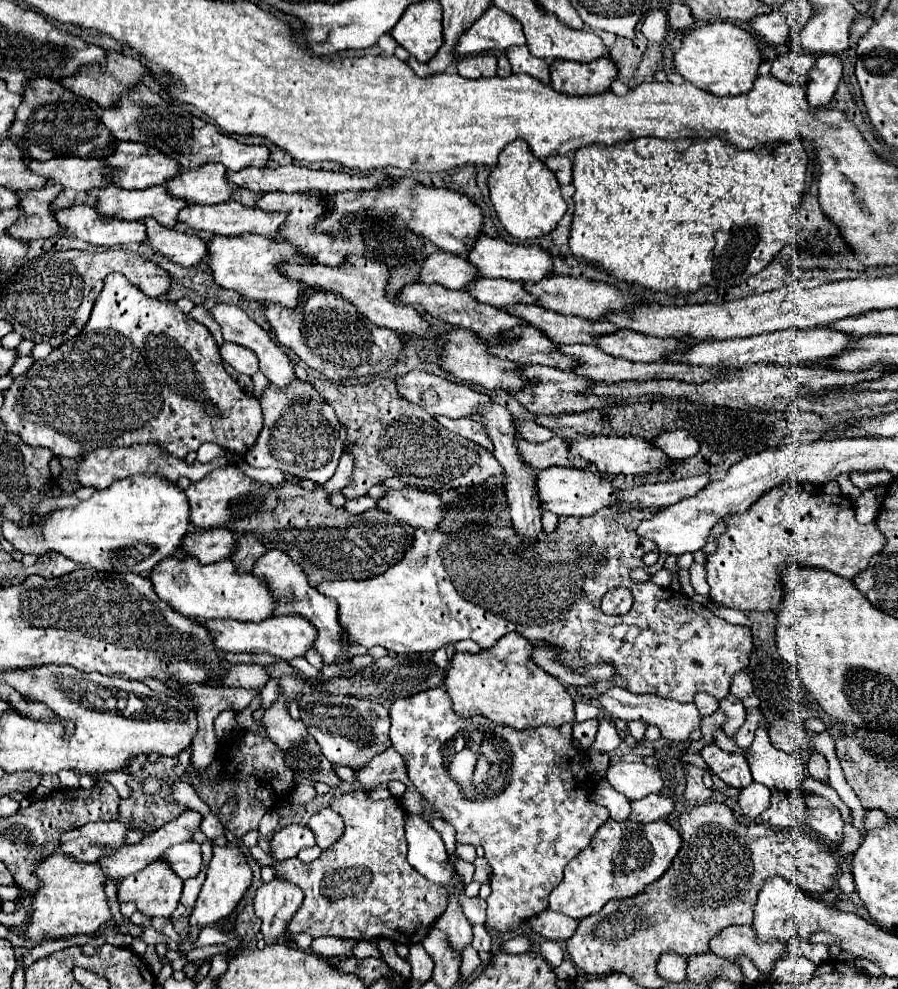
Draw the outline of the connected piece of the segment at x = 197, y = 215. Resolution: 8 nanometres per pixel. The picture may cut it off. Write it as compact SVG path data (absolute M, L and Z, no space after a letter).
M226 201L226 203L216 203L216 205L186 205L178 213L178 223L186 223L192 229L198 231L208 231L214 235L226 235L226 237L236 237L244 233L256 233L264 235L270 239L278 237L278 227L284 223L284 213L264 213L262 209L256 207L244 207L236 201Z

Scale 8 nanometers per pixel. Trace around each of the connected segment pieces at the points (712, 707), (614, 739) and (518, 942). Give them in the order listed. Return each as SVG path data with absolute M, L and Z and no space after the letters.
M700 691L700 693L694 695L694 705L698 707L698 711L700 711L702 717L704 715L712 715L718 709L718 701L712 695L704 693L704 691Z
M600 721L598 725L598 733L596 733L596 741L592 745L590 751L598 751L598 753L610 753L620 745L620 735L616 731L616 725L612 721Z
M514 937L514 939L510 939L510 941L506 941L504 945L502 945L502 949L506 951L506 953L528 953L528 951L532 951L532 943L526 939L526 937Z

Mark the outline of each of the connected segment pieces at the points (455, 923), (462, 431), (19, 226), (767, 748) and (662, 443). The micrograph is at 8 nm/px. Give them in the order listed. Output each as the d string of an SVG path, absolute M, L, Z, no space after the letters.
M450 897L448 909L436 919L436 927L448 935L448 943L454 951L464 951L464 947L472 943L472 925L454 897Z
M434 417L434 419L436 419L440 425L444 425L448 431L458 433L460 437L466 437L466 439L470 439L470 441L474 441L474 443L490 449L490 451L494 449L494 447L492 447L492 441L486 437L486 429L484 429L478 421L474 421L474 419L470 419L470 417L462 417L462 419Z
M46 183L40 189L30 189L26 193L18 193L22 201L18 201L18 207L24 211L24 217L18 219L14 225L10 225L6 231L20 241L32 241L32 239L50 239L50 237L62 237L64 229L58 227L50 203L60 193L62 185L58 183Z
M764 727L756 731L748 753L754 781L766 785L772 791L782 791L786 795L804 793L802 783L806 779L806 769L802 761L796 755L774 749L768 741L768 733Z
M682 429L658 435L656 439L652 439L652 445L666 453L666 457L672 461L682 461L698 453L698 441L688 431Z

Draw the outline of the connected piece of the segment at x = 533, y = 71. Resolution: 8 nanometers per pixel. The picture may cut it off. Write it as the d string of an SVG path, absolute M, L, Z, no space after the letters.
M526 45L522 47L510 47L506 51L506 57L512 65L512 73L526 73L532 75L534 79L542 81L542 83L550 83L550 71L548 71L548 63L544 59L534 57Z

